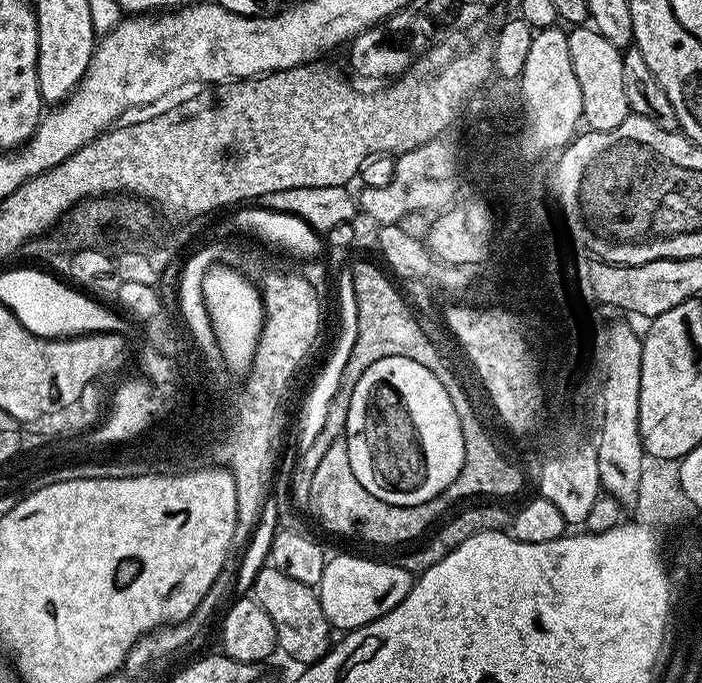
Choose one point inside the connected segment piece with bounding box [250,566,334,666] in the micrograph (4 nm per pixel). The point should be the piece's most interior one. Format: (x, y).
(303, 632)

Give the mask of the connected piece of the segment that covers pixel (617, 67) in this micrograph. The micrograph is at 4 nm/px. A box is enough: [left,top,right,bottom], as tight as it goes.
[568,26,628,132]

